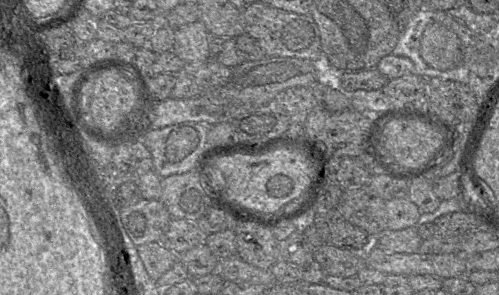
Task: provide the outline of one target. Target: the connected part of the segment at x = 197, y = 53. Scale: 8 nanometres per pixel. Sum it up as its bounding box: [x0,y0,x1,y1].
[172,21,210,64]

